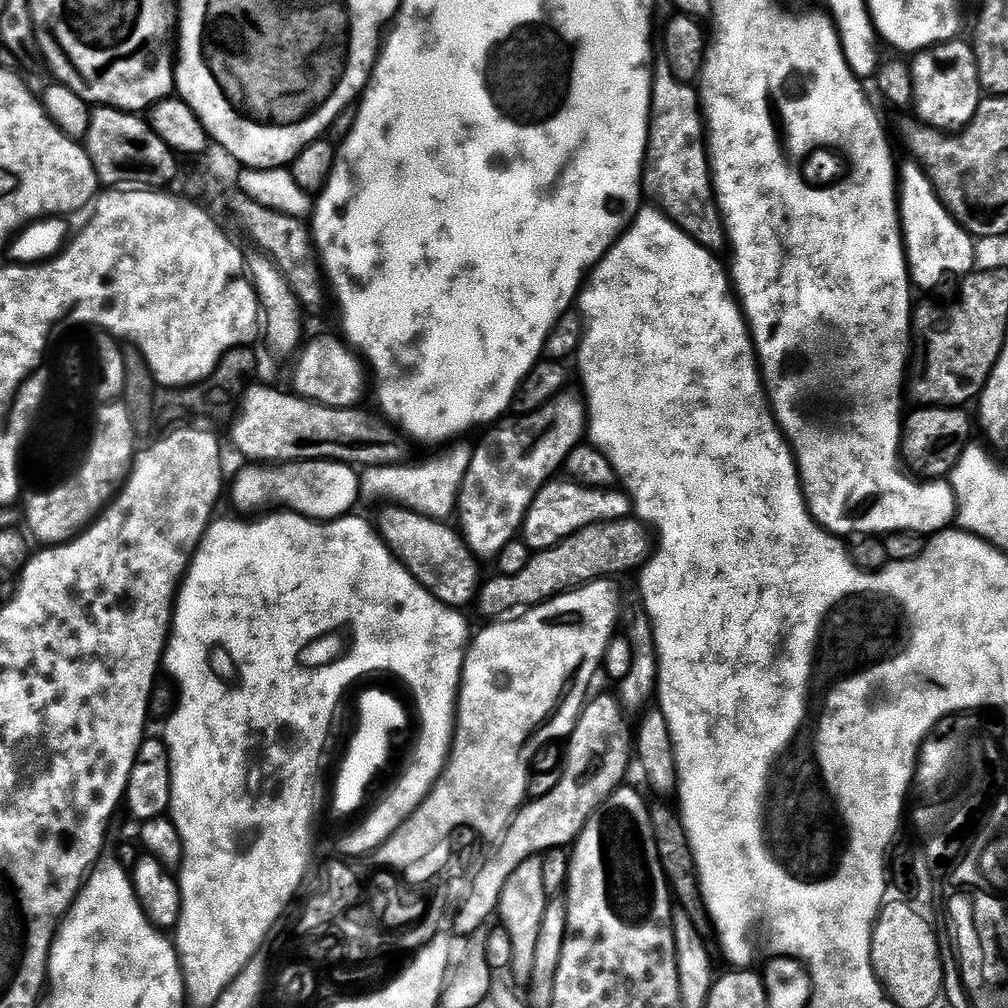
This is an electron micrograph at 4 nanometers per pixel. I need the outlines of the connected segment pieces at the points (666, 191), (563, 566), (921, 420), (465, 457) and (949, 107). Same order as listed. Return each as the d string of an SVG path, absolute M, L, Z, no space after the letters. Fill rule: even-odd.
M666 62L655 65L652 78L652 115L648 122L648 149L644 155L642 192L645 197L652 196L651 203L670 217L687 236L694 238L694 242L701 244L706 251L713 254L720 254L723 248L725 251L726 229L712 187L712 170L708 159L700 94L692 84L683 84L681 80L674 78Z
M636 518L586 526L552 548L533 554L530 562L526 562L526 567L522 569L522 574L496 574L493 580L485 579L478 593L480 612L484 616L492 616L488 618L500 618L511 613L508 612L511 608L534 608L573 588L582 588L593 580L616 578L619 572L635 573L647 564L654 551L653 537L651 540L647 531L649 529Z
M917 407L916 412L907 413L900 434L900 454L907 471L913 477L936 482L947 477L958 458L968 447L972 436L974 420L967 416L963 407L929 408ZM972 436L972 437L971 437Z
M460 444L457 446L457 448L449 447L447 451L448 453L445 454L445 456L440 456L437 458L437 460L428 460L425 462L425 464L416 464L411 468L411 463L405 462L402 464L383 464L382 466L378 466L377 468L364 468L363 471L361 471L360 476L360 492L362 495L365 496L368 500L384 500L380 502L387 502L389 505L392 506L399 506L402 508L409 508L412 512L417 512L418 514L422 514L423 516L427 516L429 520L438 520L441 522L447 521L449 518L448 515L455 513L458 508L458 501L460 498L460 487L462 486L462 478L466 478L466 470L470 466L470 458L472 457L472 448L469 447L469 445Z
M967 39L947 40L945 44L936 44L932 48L917 52L911 57L910 67L914 78L914 98L912 103L915 115L920 123L941 130L959 130L965 128L972 121L982 99L982 89L978 78L976 55Z

